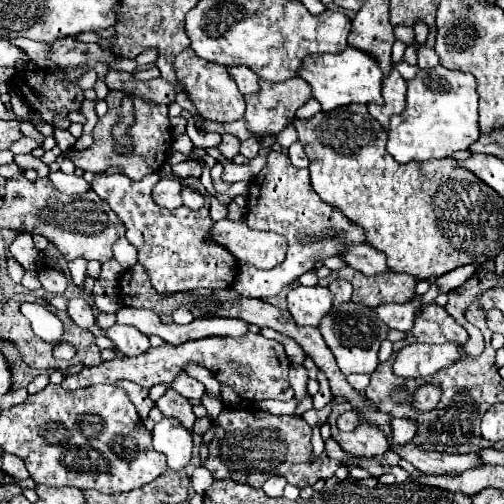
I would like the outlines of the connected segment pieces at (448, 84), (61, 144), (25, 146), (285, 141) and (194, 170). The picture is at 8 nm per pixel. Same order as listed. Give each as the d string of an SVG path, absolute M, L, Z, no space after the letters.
M442 66L418 70L416 78L406 80L406 106L400 114L390 118L388 128L388 152L394 156L396 162L410 162L410 160L430 160L430 158L444 158L452 152L466 150L474 140L478 140L478 92L476 92L476 78L464 72L450 72Z
M56 130L54 138L56 138L56 144L62 150L62 154L66 154L66 150L70 150L74 146L74 142L76 142L76 138L68 130Z
M22 136L18 142L14 142L14 144L10 146L10 150L12 150L12 154L28 154L28 152L32 152L32 150L38 148L38 146L40 146L40 144L34 142L32 138Z
M292 125L286 126L282 132L276 135L276 141L282 146L289 148L289 146L298 140L297 132Z
M182 162L182 164L174 164L174 166L172 166L172 174L178 176L178 178L200 178L202 166L200 166L200 162Z

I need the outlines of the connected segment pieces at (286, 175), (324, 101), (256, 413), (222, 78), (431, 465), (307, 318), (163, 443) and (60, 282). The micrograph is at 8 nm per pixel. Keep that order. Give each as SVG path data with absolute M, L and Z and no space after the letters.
M270 150L264 168L250 182L246 224L254 230L278 232L288 240L288 256L282 264L270 270L258 270L254 266L242 266L238 270L238 278L232 288L240 296L256 300L276 296L286 284L294 284L304 272L310 272L316 260L338 256L342 248L366 242L366 238L362 236L362 228L356 228L346 220L346 216L342 216L342 212L330 208L324 200L320 200L310 184L308 170L294 168L286 154L274 150Z
M346 48L344 52L338 54L310 54L302 60L298 76L310 84L312 98L320 102L322 112L330 112L338 106L348 106L354 102L382 104L382 96L380 96L382 72L374 62L374 58L370 58L366 52L362 54L362 50Z
M224 408L220 416L214 420L216 432L210 442L210 456L206 460L206 468L212 472L216 480L232 478L234 482L250 484L262 488L262 484L278 474L286 478L288 484L298 488L312 486L318 480L326 480L334 476L338 464L328 458L320 458L318 462L310 462L312 444L310 426L298 416L274 416L264 410L242 410L242 408Z
M186 48L176 56L174 70L176 70L176 76L186 84L192 104L198 108L198 112L204 118L214 120L214 122L234 122L234 120L244 118L244 110L246 110L244 96L238 92L238 86L230 80L226 66L206 62L198 58L192 48Z
M412 442L396 448L398 456L412 462L424 474L446 474L456 476L470 468L482 466L478 454L438 454L438 452L422 452L422 448L414 448Z
M296 286L288 292L288 312L300 326L318 326L320 318L332 308L328 288Z
M162 418L152 430L152 446L168 458L168 468L182 470L192 458L192 434L178 420Z
M46 268L46 270L38 272L38 280L40 280L42 288L44 288L46 292L50 292L50 294L62 294L62 292L66 290L66 276L60 274L58 270Z

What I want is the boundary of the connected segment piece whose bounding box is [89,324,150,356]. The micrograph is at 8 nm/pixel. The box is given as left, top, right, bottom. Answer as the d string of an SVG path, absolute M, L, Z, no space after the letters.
M114 324L108 330L103 330L97 325L94 325L89 331L94 336L108 336L114 342L116 350L120 350L124 356L138 356L138 354L146 352L148 346L150 346L148 336L144 336L134 326L126 326L126 324Z

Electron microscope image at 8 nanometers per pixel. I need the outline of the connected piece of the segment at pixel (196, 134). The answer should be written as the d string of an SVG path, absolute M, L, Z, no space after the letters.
M183 109L181 116L187 121L186 132L190 136L190 140L194 142L196 148L208 148L208 146L218 146L218 140L220 140L220 134L212 134L212 132L206 132L206 134L200 134L200 130L194 126L194 120L192 115L186 109Z

